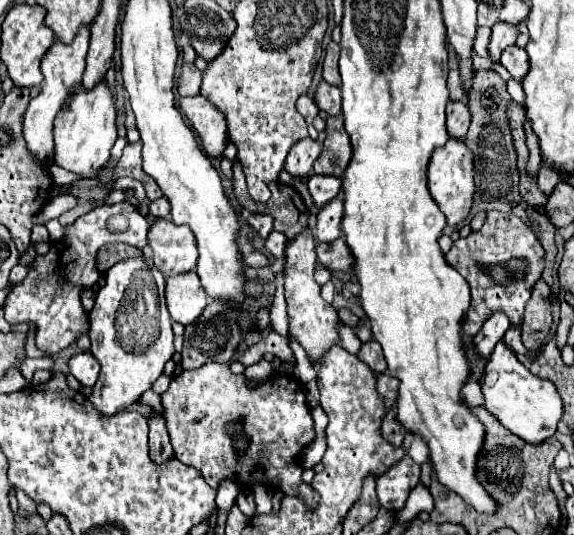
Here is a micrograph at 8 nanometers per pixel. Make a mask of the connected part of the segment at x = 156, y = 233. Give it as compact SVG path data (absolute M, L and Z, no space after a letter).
M156 220L148 234L152 262L164 276L184 274L196 266L198 250L190 228L176 226L170 220Z

